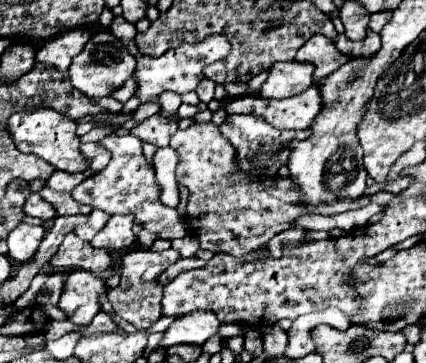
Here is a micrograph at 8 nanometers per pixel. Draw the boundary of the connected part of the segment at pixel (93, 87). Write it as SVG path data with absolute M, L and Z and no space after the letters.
M104 30L90 38L84 50L74 58L68 74L74 88L82 90L90 98L102 98L102 96L112 96L118 88L122 88L124 82L132 76L134 68L136 68L136 58L126 50L126 46L118 38L114 38L114 34Z

